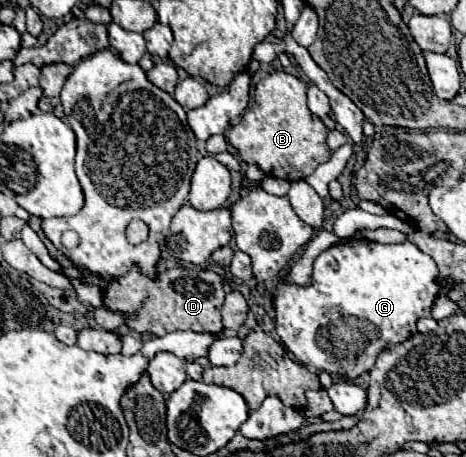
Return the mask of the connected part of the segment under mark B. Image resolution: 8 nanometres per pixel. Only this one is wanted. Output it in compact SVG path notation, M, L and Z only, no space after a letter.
M273 72L255 84L255 106L247 108L241 122L227 132L227 140L237 148L245 164L259 166L267 176L283 180L303 180L331 158L325 142L325 124L307 108L307 82L287 72Z

